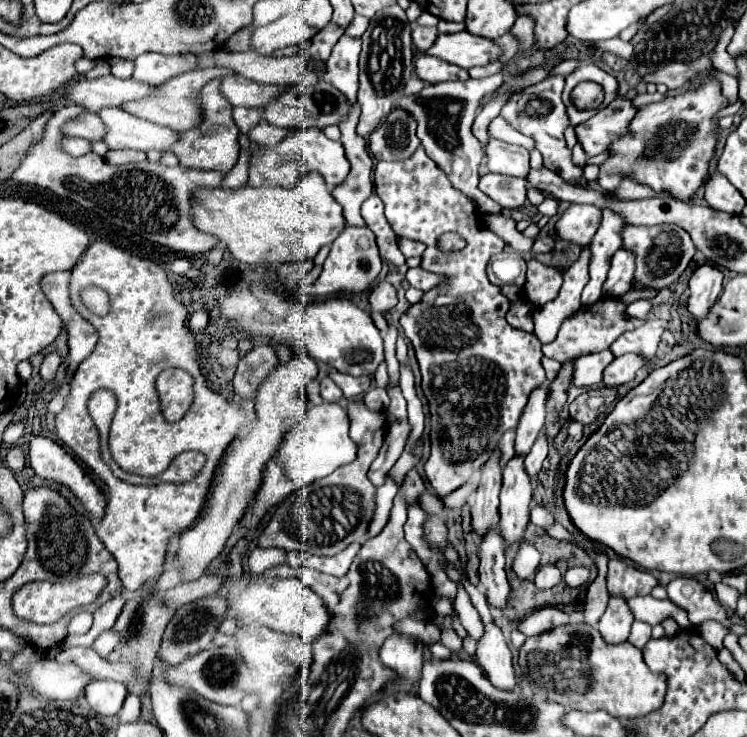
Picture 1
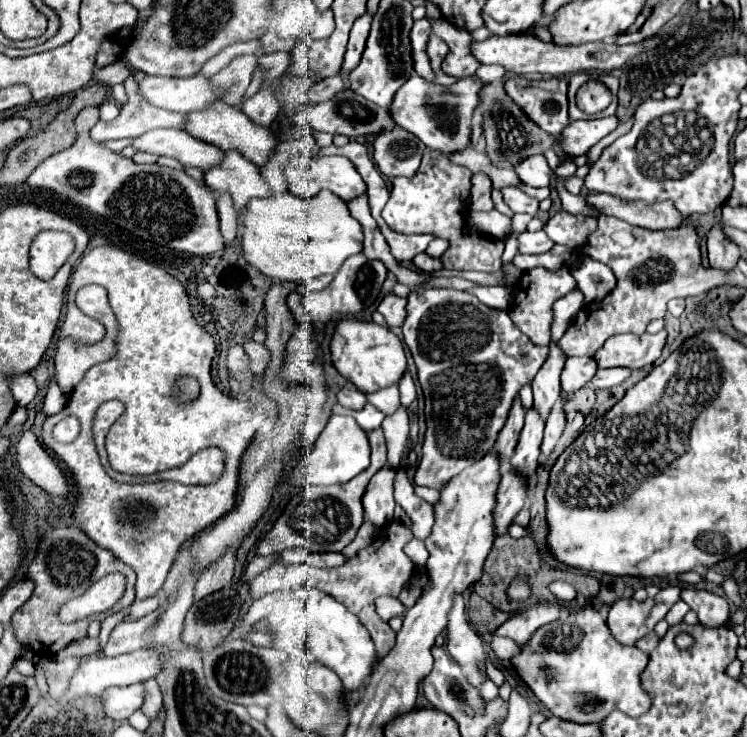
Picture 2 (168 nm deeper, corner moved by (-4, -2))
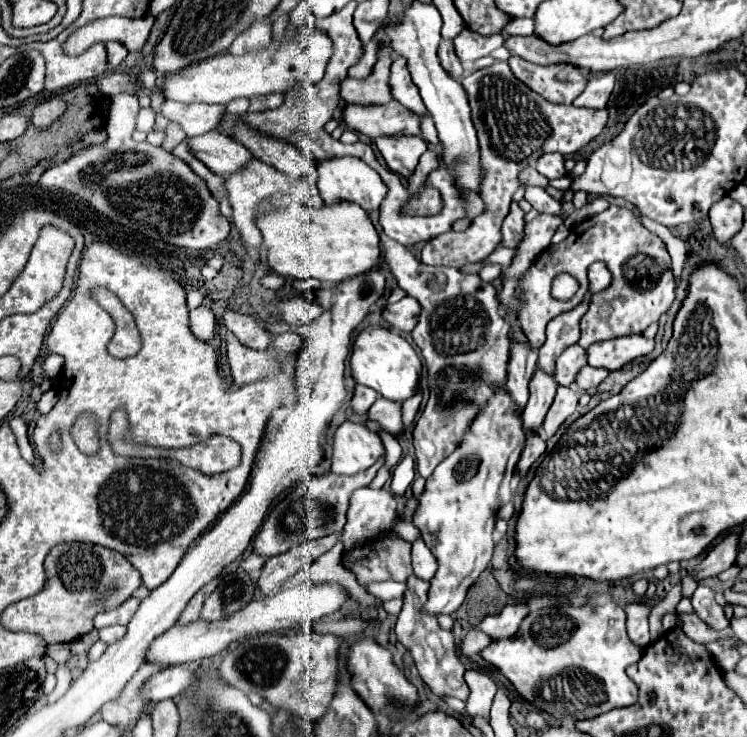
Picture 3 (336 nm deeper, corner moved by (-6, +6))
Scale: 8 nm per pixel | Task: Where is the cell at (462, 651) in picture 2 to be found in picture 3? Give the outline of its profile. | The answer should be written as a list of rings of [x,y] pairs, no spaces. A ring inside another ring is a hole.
[[[467,670],[465,680],[471,688],[471,696],[467,700],[467,712],[469,716],[487,716],[493,702],[493,696],[497,692],[495,682],[489,674],[483,674],[483,670]]]

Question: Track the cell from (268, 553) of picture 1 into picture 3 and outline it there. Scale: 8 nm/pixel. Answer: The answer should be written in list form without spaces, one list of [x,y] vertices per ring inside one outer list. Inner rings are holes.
[[[249,554],[249,556],[241,562],[241,568],[243,568],[245,572],[257,572],[257,570],[263,568],[263,564],[265,564],[265,558],[263,558],[263,556],[259,556],[259,554]]]

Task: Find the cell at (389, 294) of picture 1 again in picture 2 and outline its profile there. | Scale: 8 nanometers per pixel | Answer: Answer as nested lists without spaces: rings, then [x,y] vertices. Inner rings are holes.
[[[387,294],[387,296],[383,298],[383,302],[379,304],[377,310],[385,316],[389,328],[403,326],[405,316],[407,316],[405,304],[407,304],[407,298],[399,298],[399,296],[395,296],[395,294]]]

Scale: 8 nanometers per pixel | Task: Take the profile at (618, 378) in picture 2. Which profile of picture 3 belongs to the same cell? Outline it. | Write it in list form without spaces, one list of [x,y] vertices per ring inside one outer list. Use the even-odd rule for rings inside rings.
[[[585,366],[585,368],[577,374],[577,384],[579,384],[583,390],[589,390],[589,388],[599,386],[607,376],[609,376],[609,370],[605,370],[605,368]]]

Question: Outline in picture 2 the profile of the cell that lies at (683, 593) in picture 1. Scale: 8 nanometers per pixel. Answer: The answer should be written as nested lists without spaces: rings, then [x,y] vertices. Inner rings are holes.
[[[687,586],[683,588],[681,598],[697,614],[701,626],[723,626],[731,614],[727,600],[707,590],[695,590]]]

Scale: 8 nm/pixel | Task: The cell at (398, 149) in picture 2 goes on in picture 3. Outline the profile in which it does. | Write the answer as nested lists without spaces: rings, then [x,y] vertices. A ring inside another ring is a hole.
[[[381,136],[375,140],[375,144],[385,164],[403,178],[407,178],[417,168],[421,154],[427,150],[427,144],[421,136]]]

